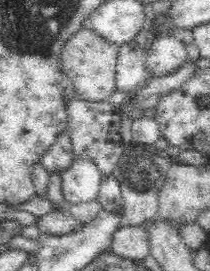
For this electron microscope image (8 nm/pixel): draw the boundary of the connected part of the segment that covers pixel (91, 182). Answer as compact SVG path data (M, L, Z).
M76 155L61 175L62 192L67 203L84 202L98 195L102 173L89 155Z

